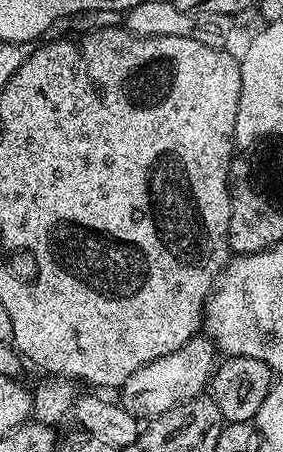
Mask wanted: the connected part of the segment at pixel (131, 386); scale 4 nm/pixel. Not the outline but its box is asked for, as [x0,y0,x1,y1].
[118,335,217,419]

